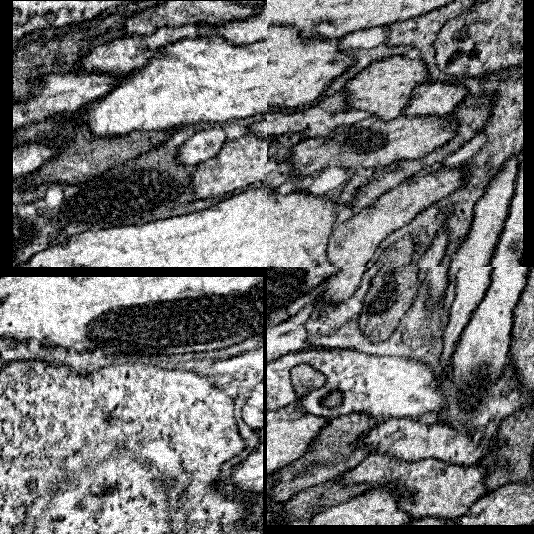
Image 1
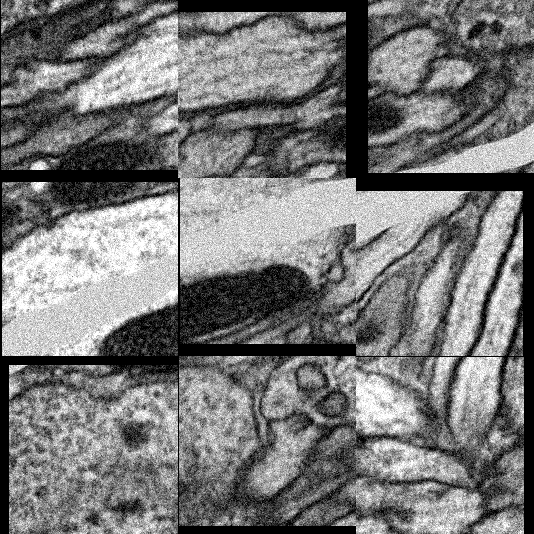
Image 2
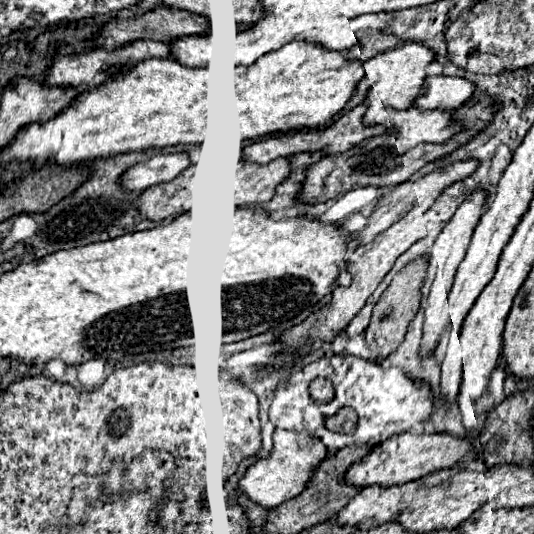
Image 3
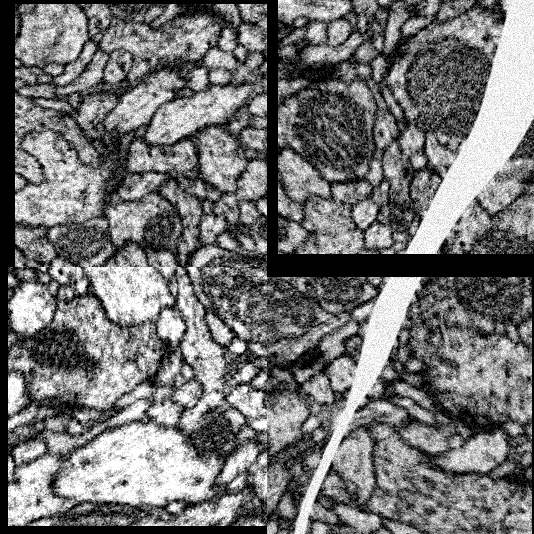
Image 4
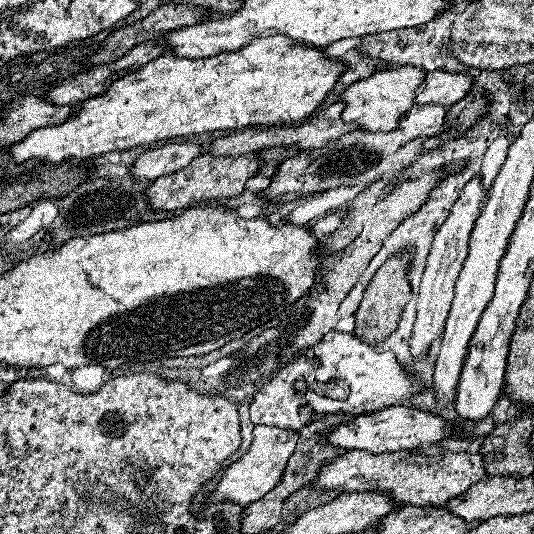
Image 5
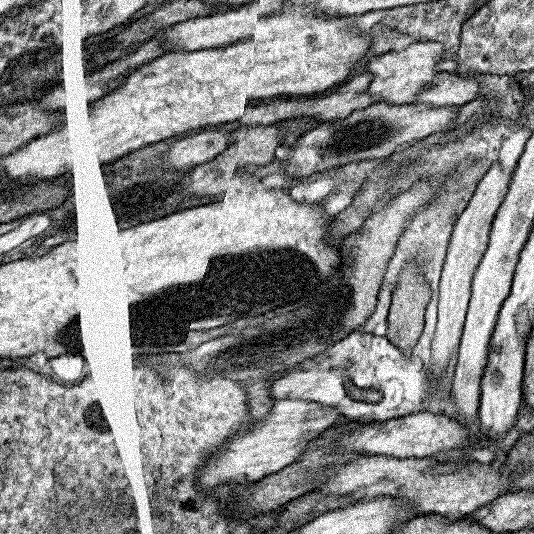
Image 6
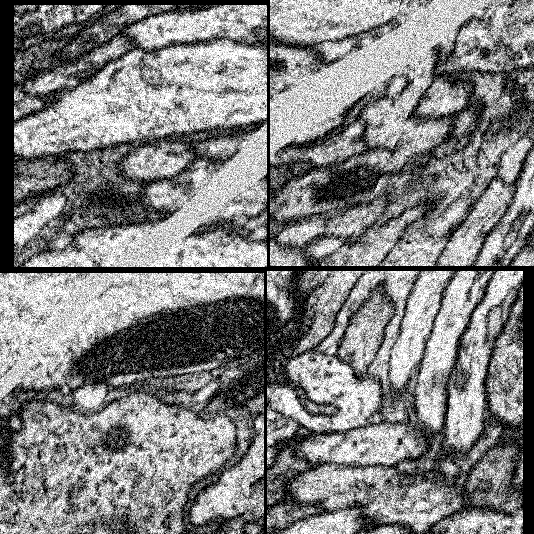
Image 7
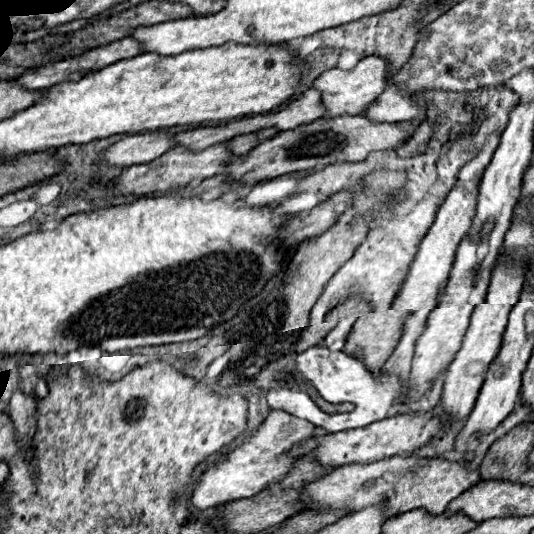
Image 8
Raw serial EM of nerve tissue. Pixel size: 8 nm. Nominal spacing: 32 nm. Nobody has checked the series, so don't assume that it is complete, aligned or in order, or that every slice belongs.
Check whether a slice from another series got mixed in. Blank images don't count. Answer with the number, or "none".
4

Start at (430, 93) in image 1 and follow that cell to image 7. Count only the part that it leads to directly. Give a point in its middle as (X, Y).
(439, 99)

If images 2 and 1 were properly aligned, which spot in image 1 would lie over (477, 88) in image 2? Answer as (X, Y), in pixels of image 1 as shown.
(456, 117)

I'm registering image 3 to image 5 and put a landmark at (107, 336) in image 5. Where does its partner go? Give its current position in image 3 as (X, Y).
(104, 331)

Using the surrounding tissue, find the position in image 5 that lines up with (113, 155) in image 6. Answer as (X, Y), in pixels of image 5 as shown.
(88, 155)

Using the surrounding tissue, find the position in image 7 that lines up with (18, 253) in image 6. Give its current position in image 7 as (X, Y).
(39, 243)

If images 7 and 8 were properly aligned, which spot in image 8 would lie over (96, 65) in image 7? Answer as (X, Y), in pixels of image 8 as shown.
(103, 63)

